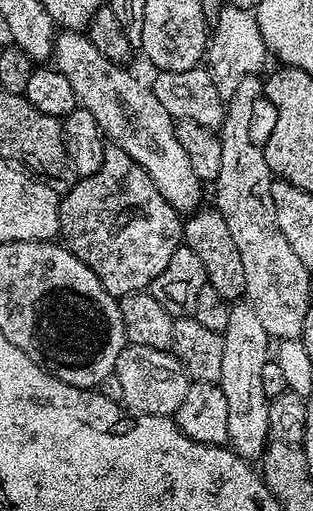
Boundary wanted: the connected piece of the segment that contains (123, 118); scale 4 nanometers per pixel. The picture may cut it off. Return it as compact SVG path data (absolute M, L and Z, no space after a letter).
M61 30L54 40L52 61L73 86L77 106L93 114L107 142L121 147L136 161L177 212L194 213L202 203L202 180L194 173L186 149L178 142L175 119L154 94L152 81L158 79L160 70L146 51L138 49L129 64L120 65L98 51L85 32Z

